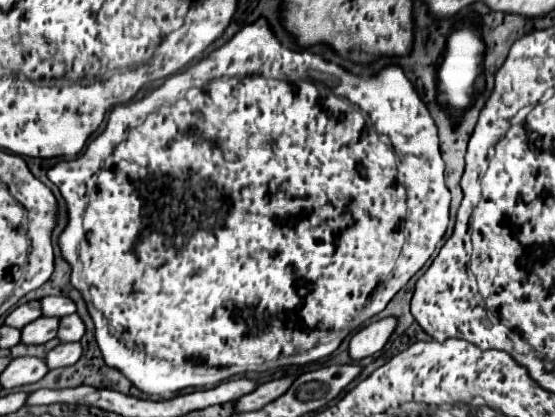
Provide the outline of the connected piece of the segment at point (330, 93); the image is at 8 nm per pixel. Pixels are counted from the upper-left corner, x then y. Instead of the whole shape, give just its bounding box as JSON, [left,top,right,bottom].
[47,16,451,396]

